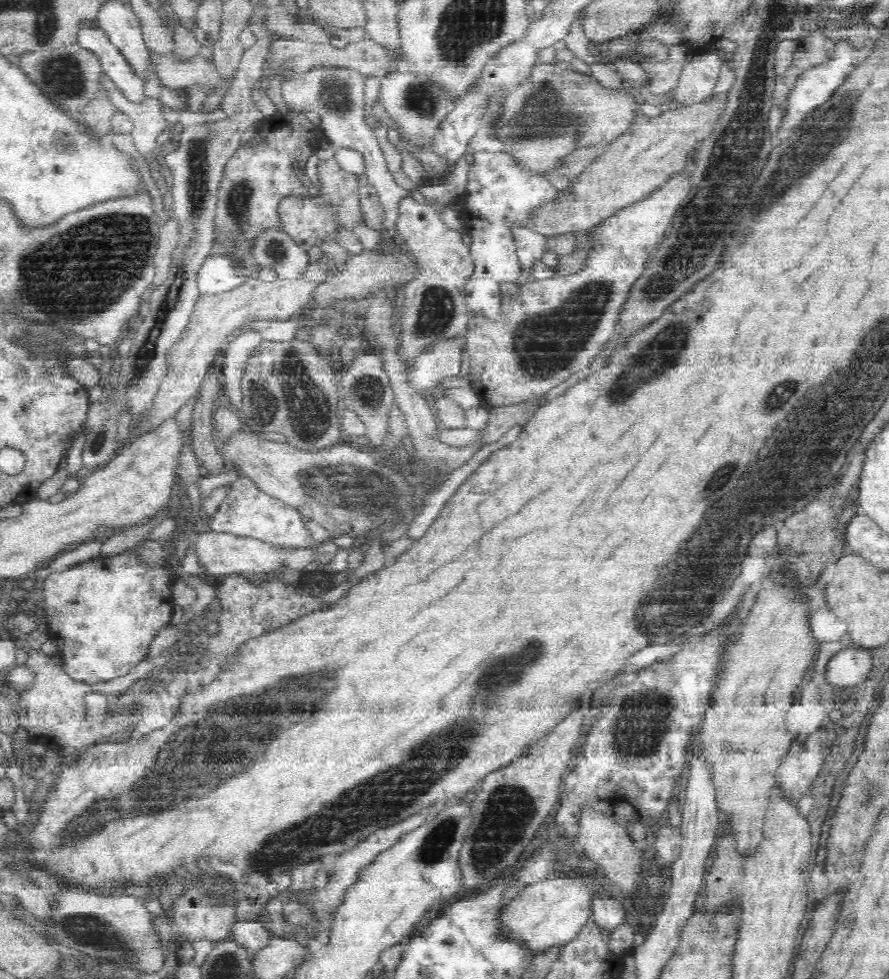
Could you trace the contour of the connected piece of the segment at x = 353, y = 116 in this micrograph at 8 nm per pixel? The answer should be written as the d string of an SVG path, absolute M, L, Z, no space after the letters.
M318 63L312 65L306 72L284 80L281 84L282 104L288 111L316 112L319 125L324 130L327 141L335 149L356 150L365 156L367 181L378 189L381 202L387 212L386 226L392 229L398 218L400 200L409 196L409 193L398 186L390 175L376 133L366 120L364 80L365 77L362 76L362 73L352 67Z

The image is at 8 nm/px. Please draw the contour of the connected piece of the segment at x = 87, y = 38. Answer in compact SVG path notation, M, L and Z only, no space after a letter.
M87 24L82 25L77 44L95 55L103 72L110 76L114 86L128 102L144 104L144 100L151 100L146 94L144 82L130 70L125 58L100 29L87 28Z

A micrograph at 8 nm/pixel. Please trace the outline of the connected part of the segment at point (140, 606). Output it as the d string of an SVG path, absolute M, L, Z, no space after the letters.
M128 547L116 555L99 556L48 575L43 582L46 630L59 650L61 665L70 679L88 686L115 680L127 675L141 660L144 661L150 642L162 628L170 625L174 616L172 588L178 580L168 564L169 561L158 563L144 559L142 549Z

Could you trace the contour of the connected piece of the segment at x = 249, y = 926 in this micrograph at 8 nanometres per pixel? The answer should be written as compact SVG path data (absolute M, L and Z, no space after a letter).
M252 921L233 924L231 937L254 953L270 948L276 936L270 931L269 925L260 921Z

